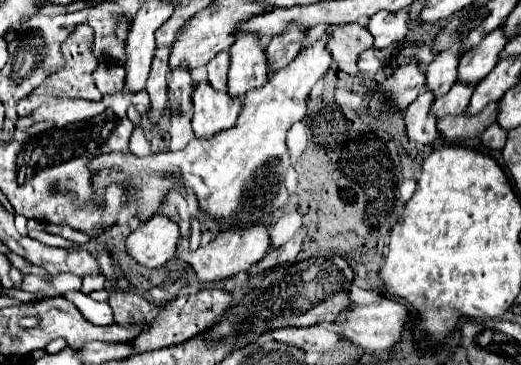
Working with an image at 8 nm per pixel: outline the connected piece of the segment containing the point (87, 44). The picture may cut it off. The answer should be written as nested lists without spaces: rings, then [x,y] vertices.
[[[88,24],[76,26],[76,30],[70,34],[70,38],[62,44],[62,54],[66,58],[66,66],[54,74],[50,74],[30,96],[26,96],[18,104],[18,114],[26,116],[32,110],[36,110],[46,98],[50,96],[68,96],[68,98],[84,98],[84,100],[102,100],[102,92],[94,84],[94,70],[98,68],[98,58],[94,58],[94,30]]]

